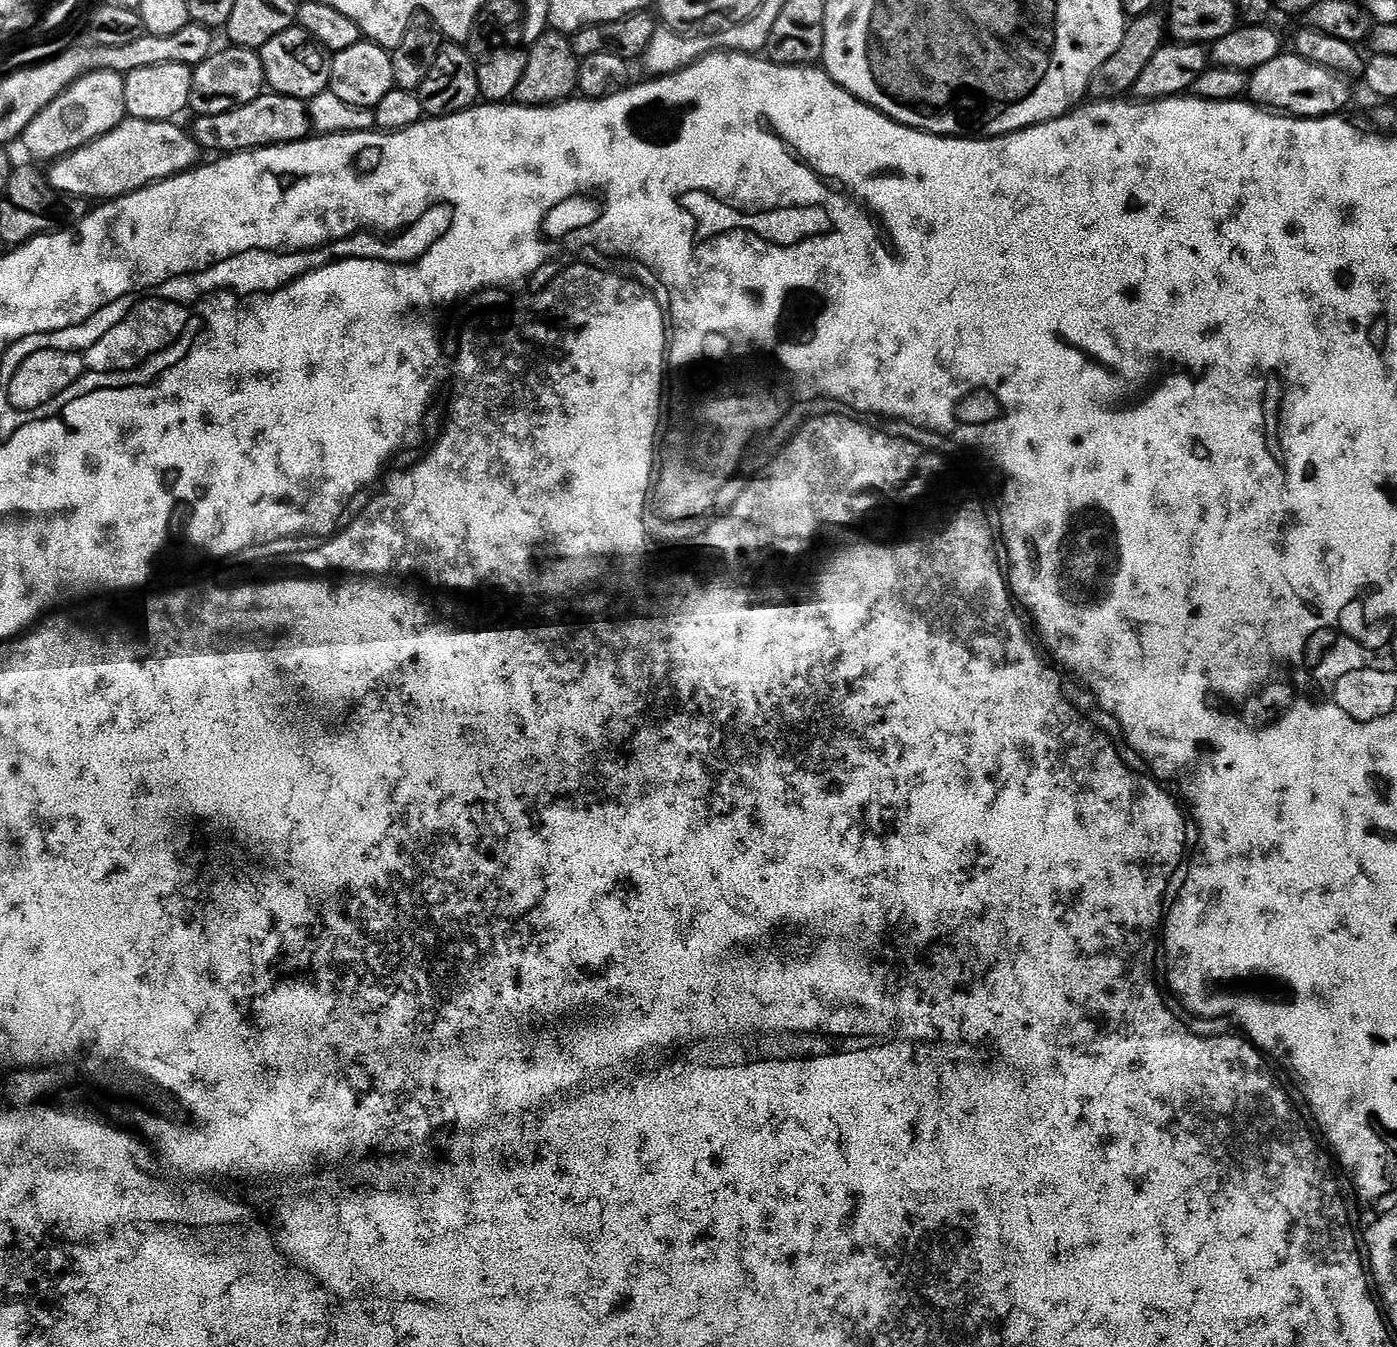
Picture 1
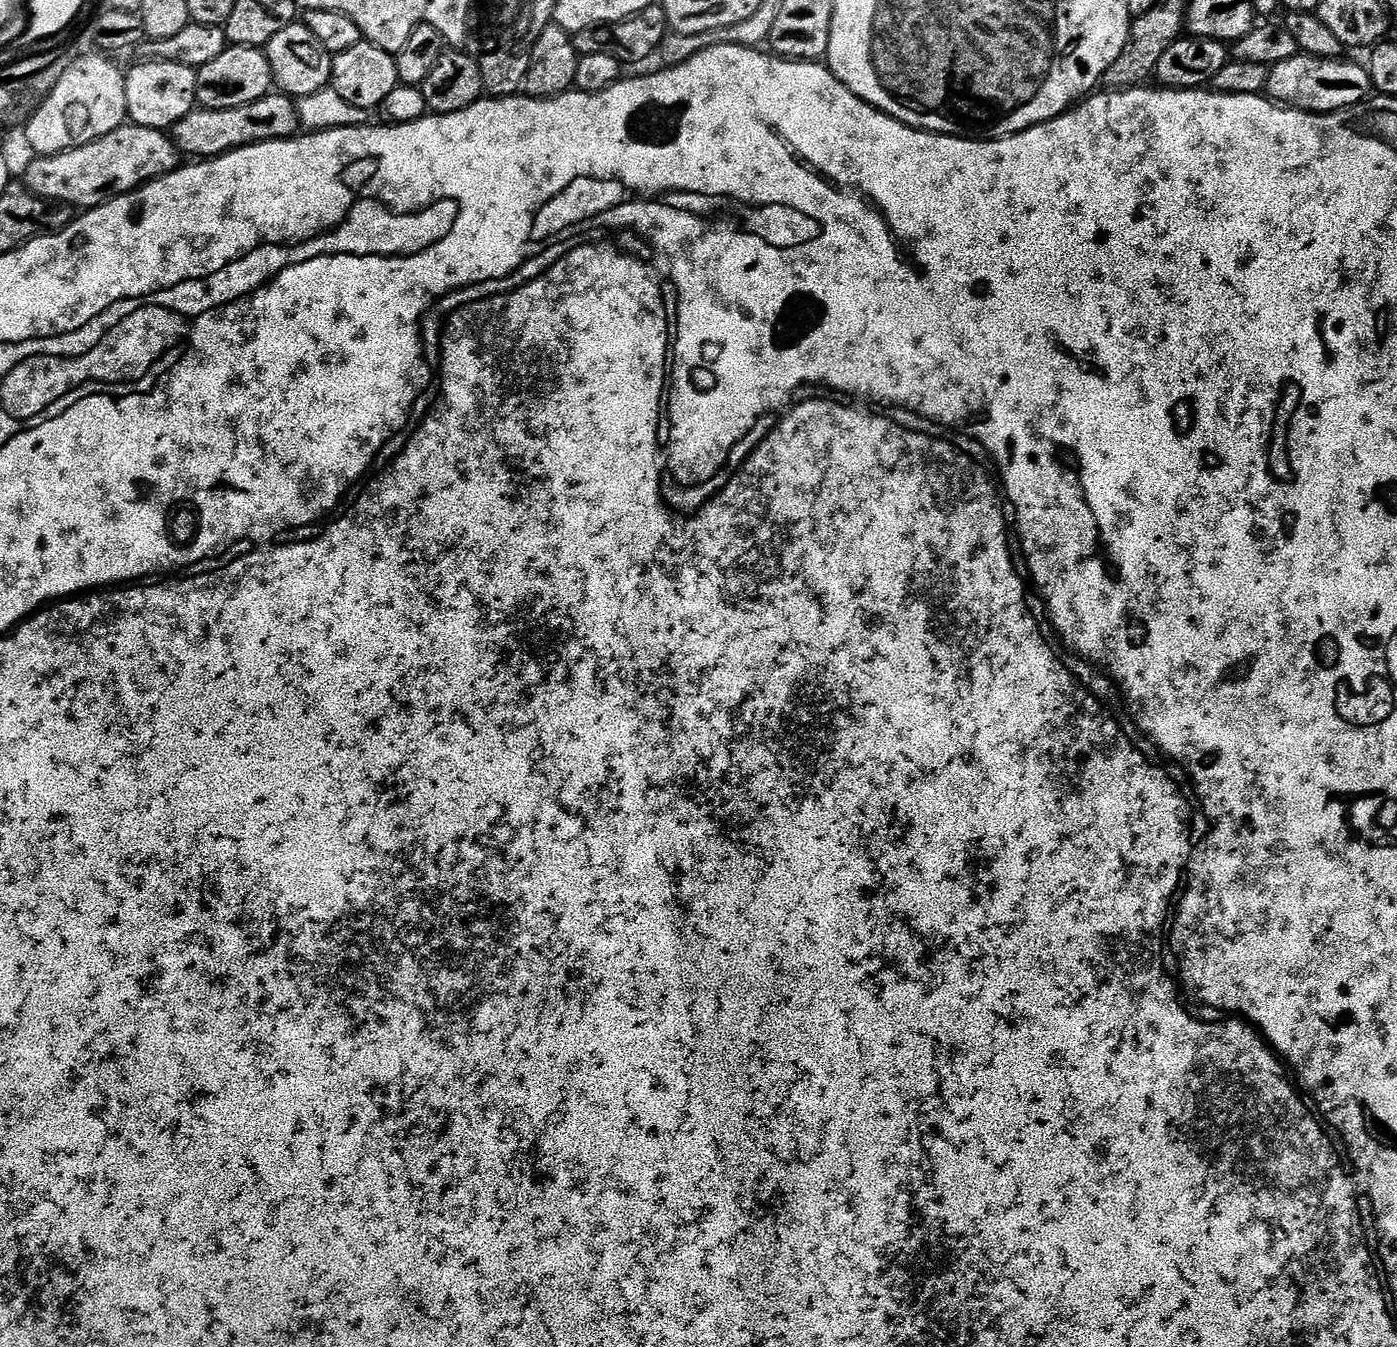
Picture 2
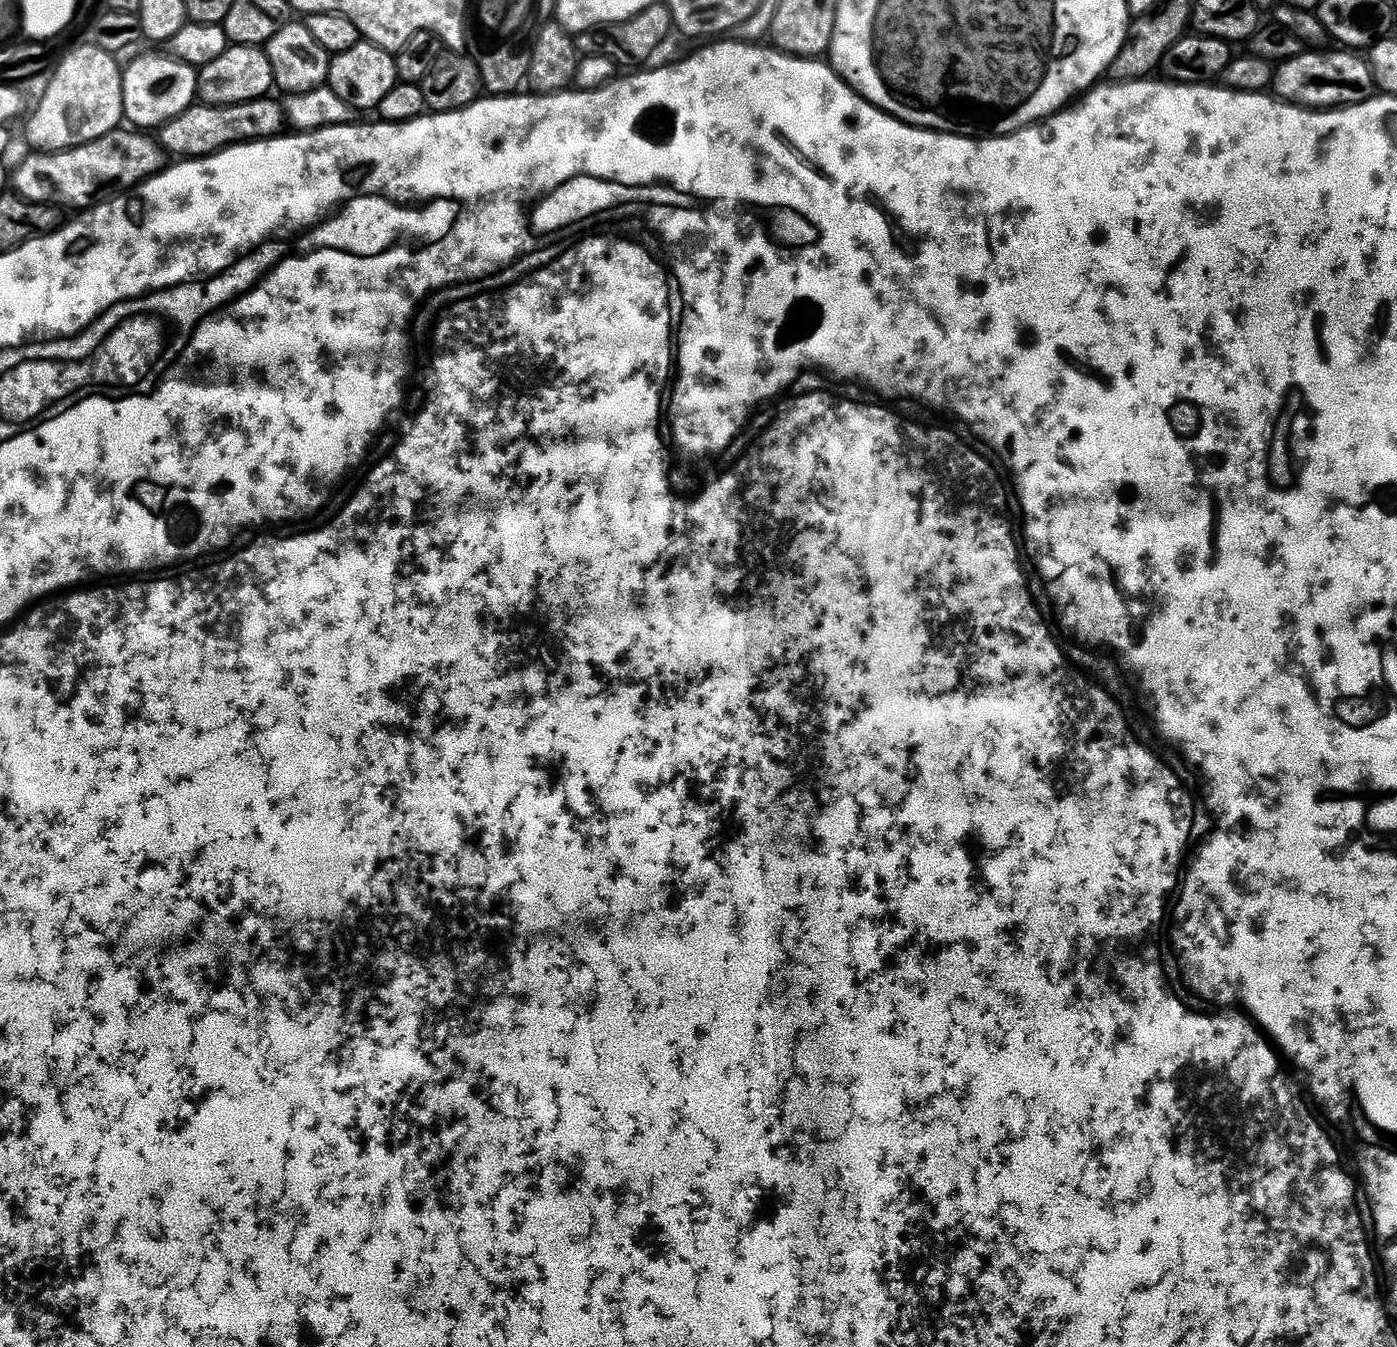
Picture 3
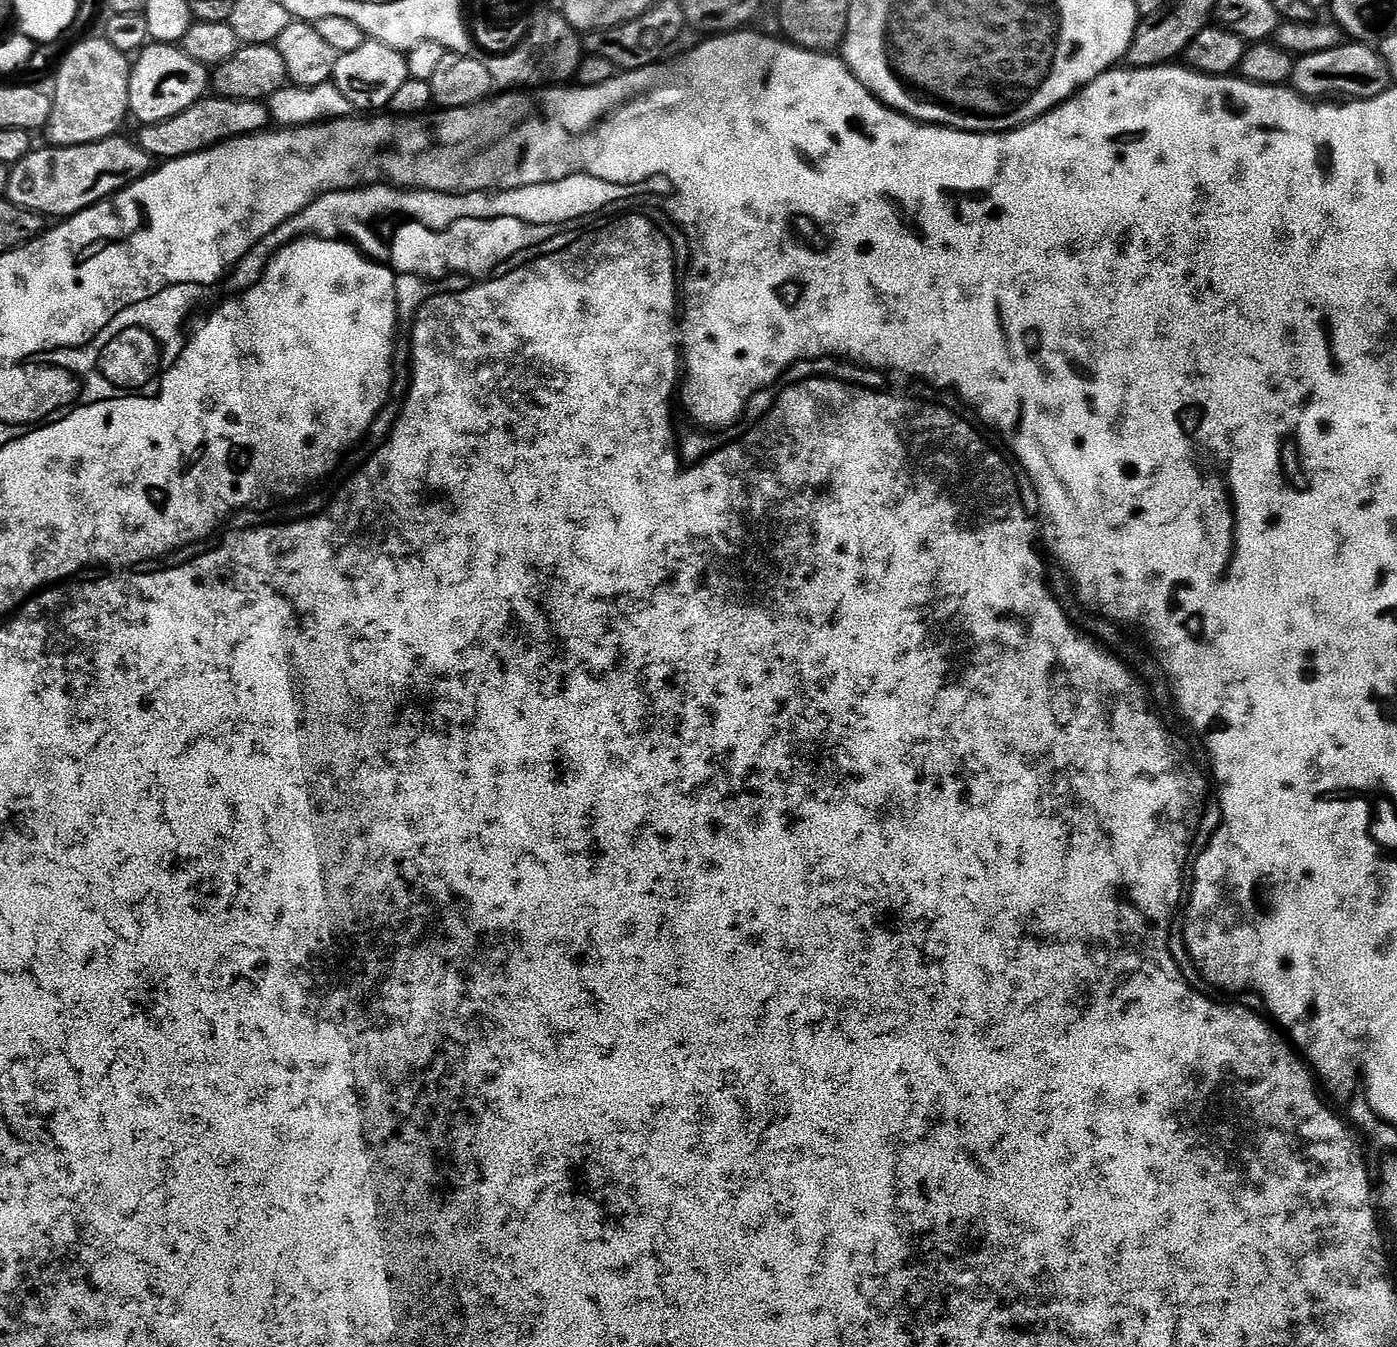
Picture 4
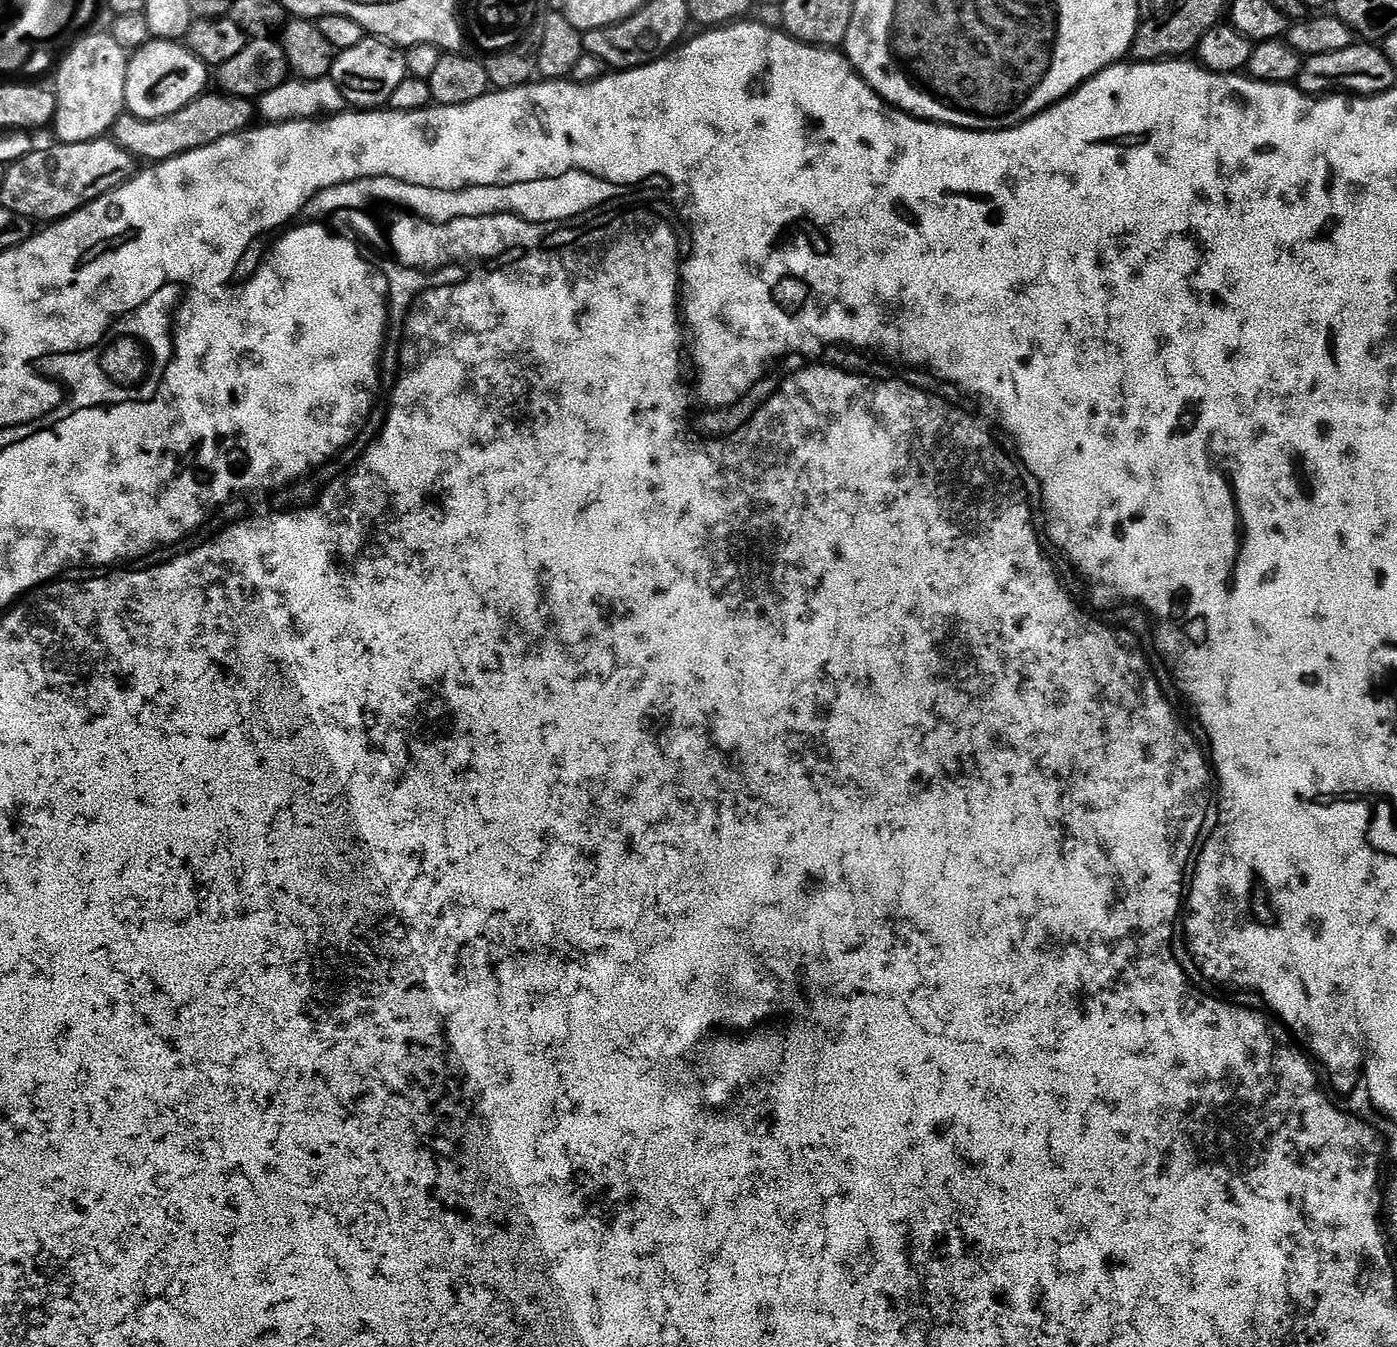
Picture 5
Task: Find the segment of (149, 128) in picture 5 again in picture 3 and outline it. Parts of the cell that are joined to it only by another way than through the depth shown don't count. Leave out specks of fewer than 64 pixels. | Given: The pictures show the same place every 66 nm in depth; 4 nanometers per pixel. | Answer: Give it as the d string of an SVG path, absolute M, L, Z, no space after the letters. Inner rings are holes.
M265 98L241 104L193 103L192 107L168 120L158 129L158 143L169 157L180 160L200 160L212 156L233 144L248 144L252 140L270 140L285 131L284 105L279 99Z

